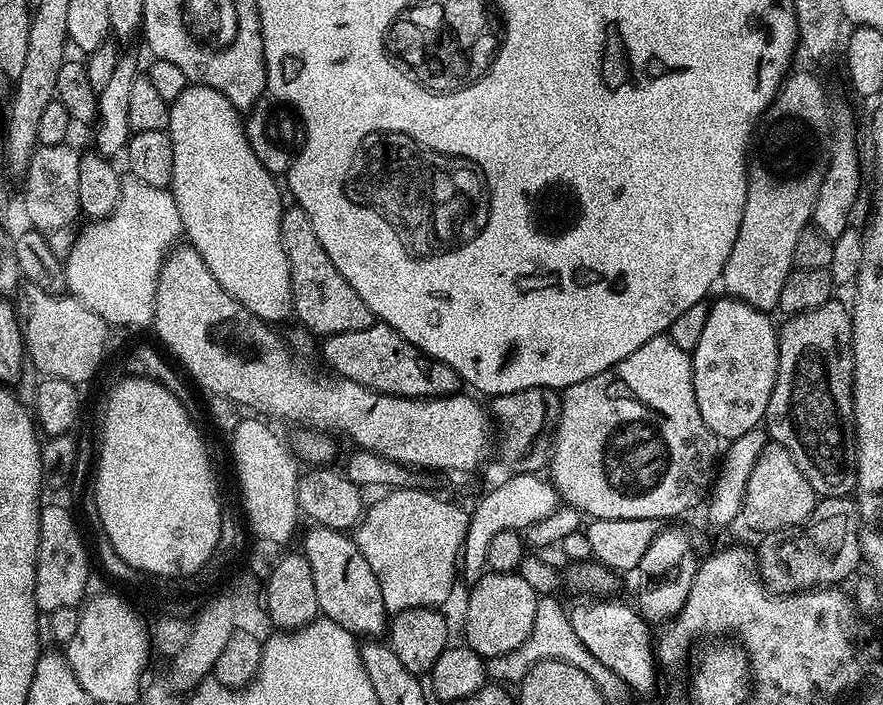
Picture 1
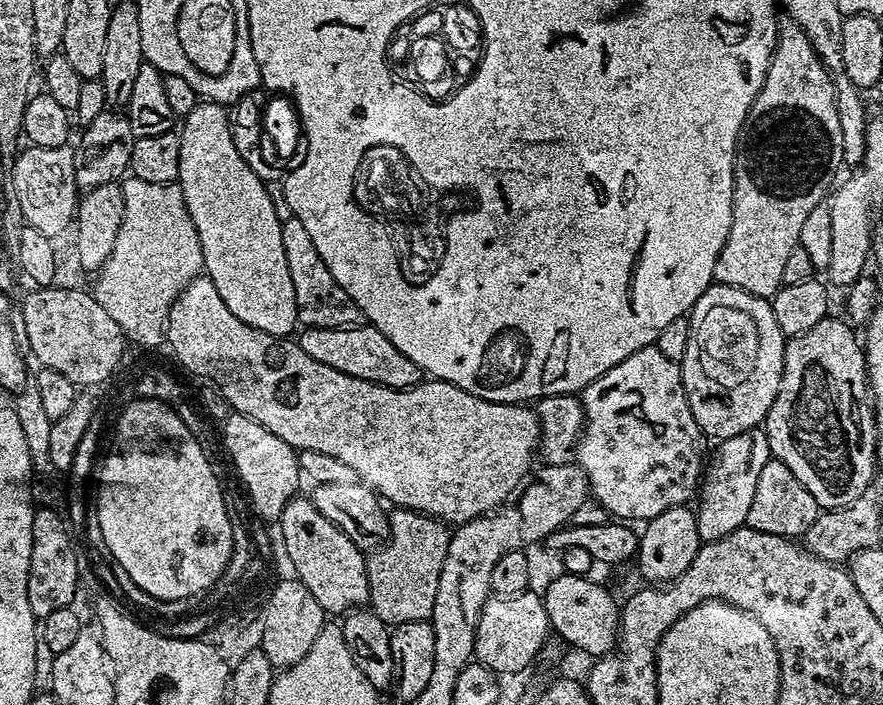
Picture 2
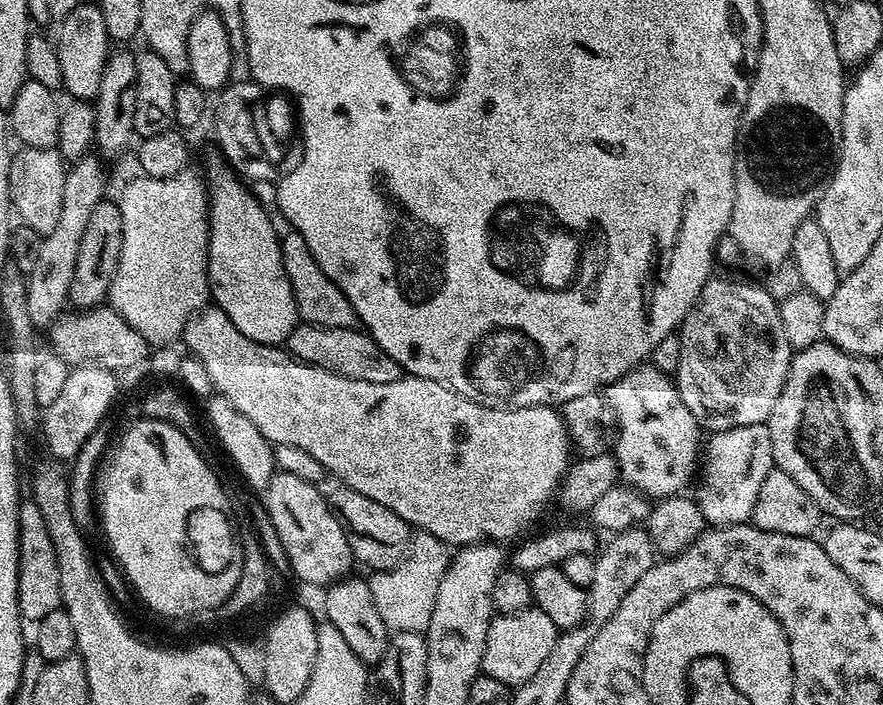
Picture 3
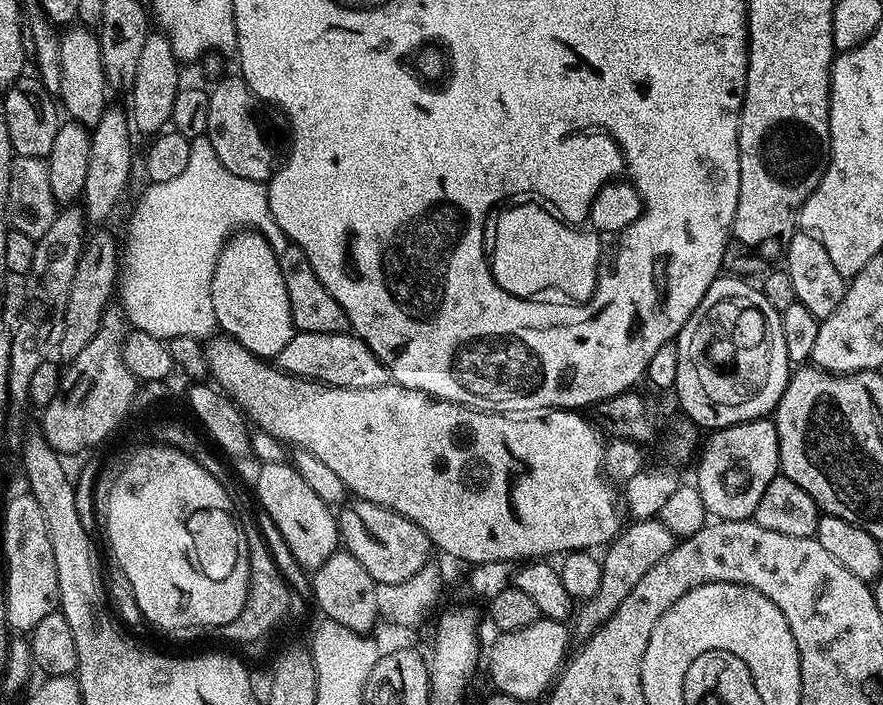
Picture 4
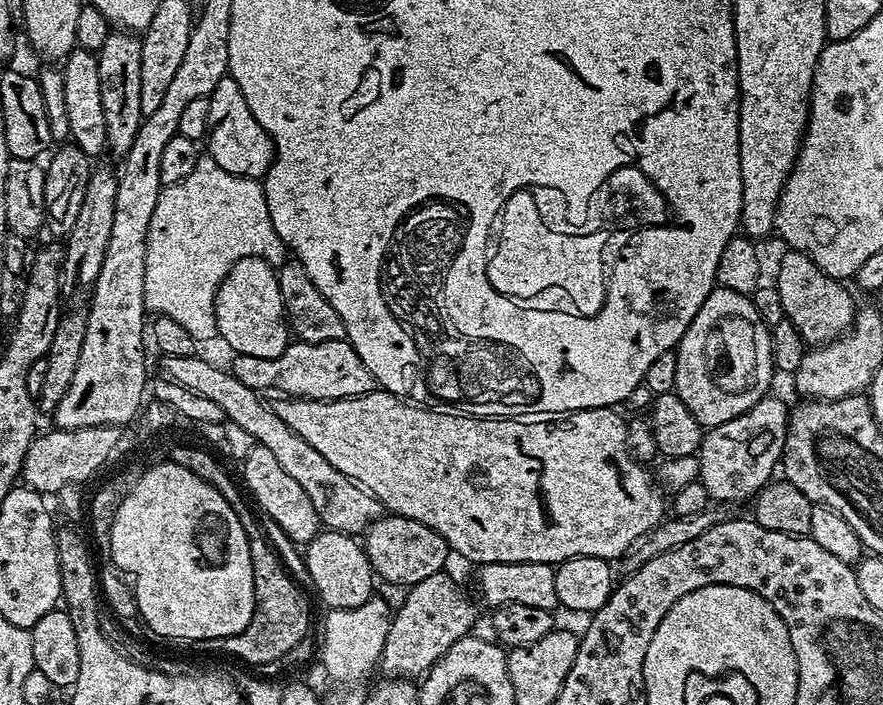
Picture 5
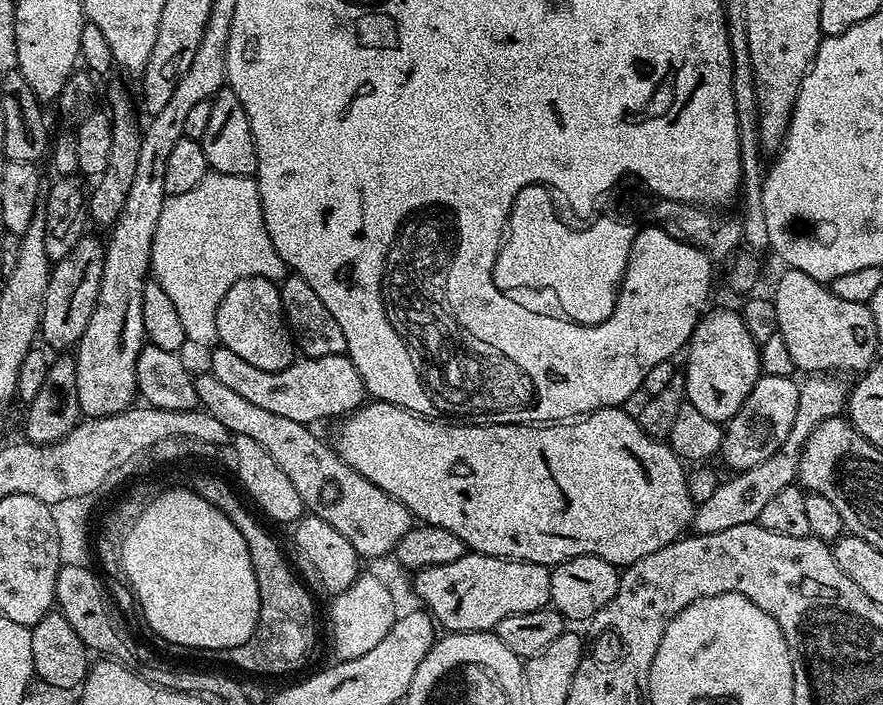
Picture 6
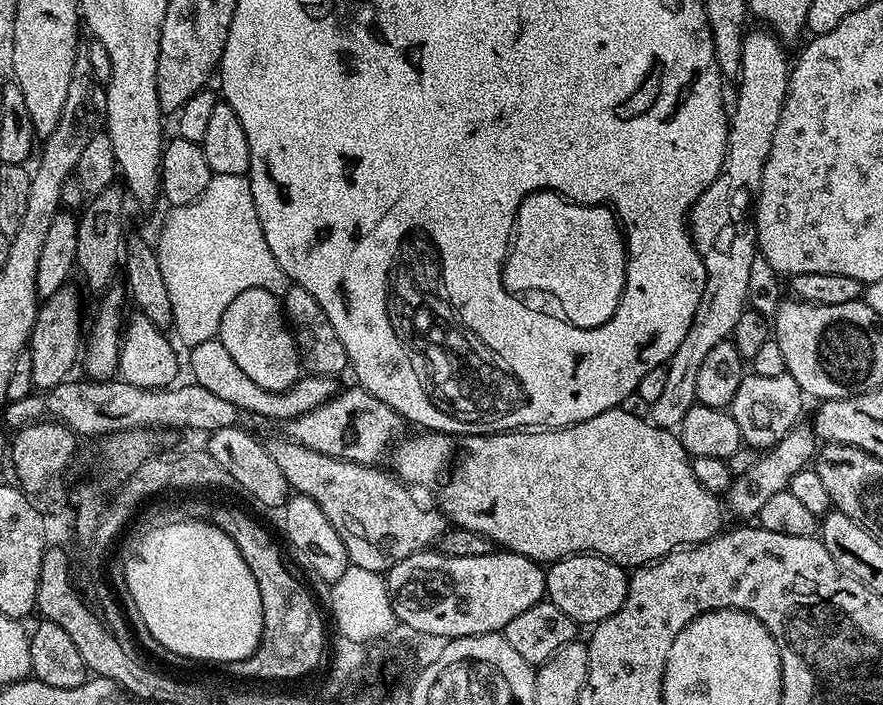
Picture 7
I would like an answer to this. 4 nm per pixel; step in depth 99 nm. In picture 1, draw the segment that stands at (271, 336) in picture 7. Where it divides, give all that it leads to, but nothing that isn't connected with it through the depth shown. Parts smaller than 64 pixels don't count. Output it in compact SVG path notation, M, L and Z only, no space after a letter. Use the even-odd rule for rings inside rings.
M189 83L188 88L182 90L182 94L178 94L178 98L168 109L168 126L166 130L174 142L174 174L172 175L170 191L176 199L178 214L182 218L182 226L184 227L183 235L186 240L188 236L187 243L198 250L198 254L202 258L202 262L206 262L210 274L214 274L214 278L218 278L218 286L222 286L222 290L226 290L226 294L230 294L230 298L237 300L241 306L246 310L250 310L260 320L273 322L272 320L284 320L287 316L291 317L293 311L290 266L286 258L286 250L282 246L282 234L280 233L280 219L285 209L285 205L280 202L281 185L279 183L276 184L277 177L268 172L266 166L262 166L262 162L258 162L258 154L254 154L254 150L250 150L250 142L246 138L246 130L244 129L244 120L241 113L237 112L234 105L218 90L214 90L210 86Z

